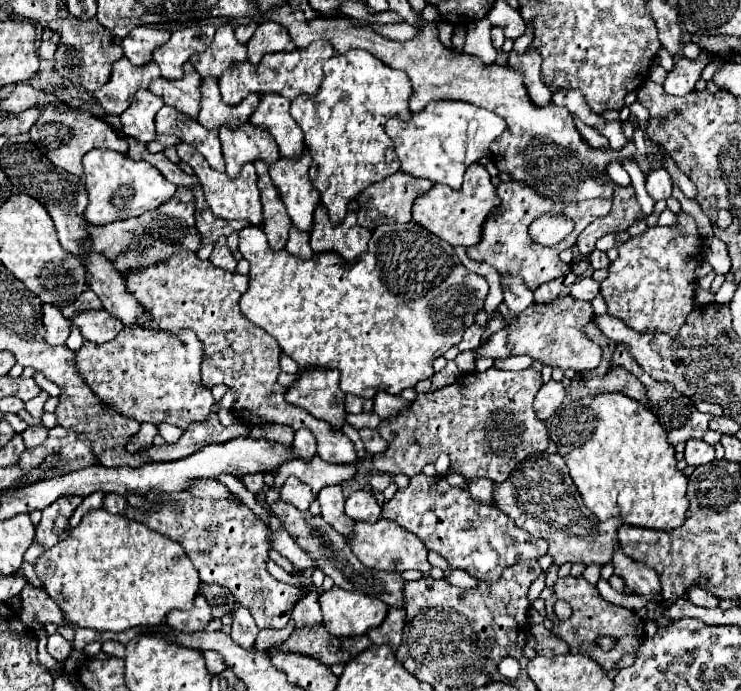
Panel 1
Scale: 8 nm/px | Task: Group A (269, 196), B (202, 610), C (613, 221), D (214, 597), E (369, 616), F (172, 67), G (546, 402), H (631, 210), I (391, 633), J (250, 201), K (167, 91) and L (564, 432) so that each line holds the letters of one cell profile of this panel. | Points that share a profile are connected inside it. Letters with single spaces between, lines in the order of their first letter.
A
B
C H
D
E
F
G
I
J
K
L

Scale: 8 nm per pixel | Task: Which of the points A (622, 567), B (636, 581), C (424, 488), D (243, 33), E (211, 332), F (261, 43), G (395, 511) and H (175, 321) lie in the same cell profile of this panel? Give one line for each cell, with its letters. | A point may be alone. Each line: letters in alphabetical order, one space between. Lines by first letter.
A B
C G
D
E H
F

